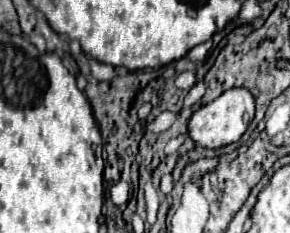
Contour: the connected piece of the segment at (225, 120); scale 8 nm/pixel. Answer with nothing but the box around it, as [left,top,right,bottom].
[188,88,254,148]

